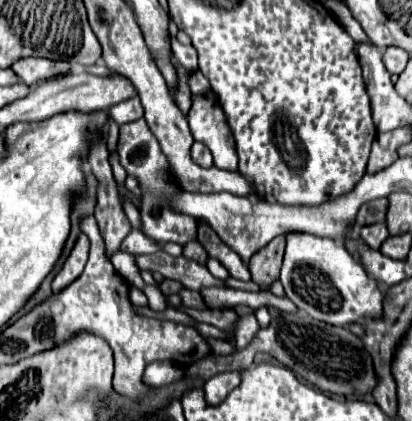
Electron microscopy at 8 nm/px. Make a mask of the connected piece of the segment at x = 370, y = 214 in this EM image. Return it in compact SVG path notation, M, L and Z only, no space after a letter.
M378 198L372 200L368 204L362 204L356 216L356 224L358 226L368 226L368 224L376 224L376 222L384 222L388 210L388 200L386 198Z

